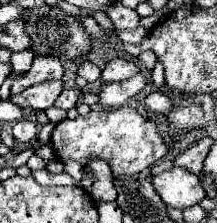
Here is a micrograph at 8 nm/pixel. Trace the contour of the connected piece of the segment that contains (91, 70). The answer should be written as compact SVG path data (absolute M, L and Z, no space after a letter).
M85 60L85 62L81 62L81 64L79 64L77 74L79 74L79 76L83 76L87 82L95 82L95 80L99 80L99 76L101 76L101 68L99 68L97 64L93 64L93 62Z

